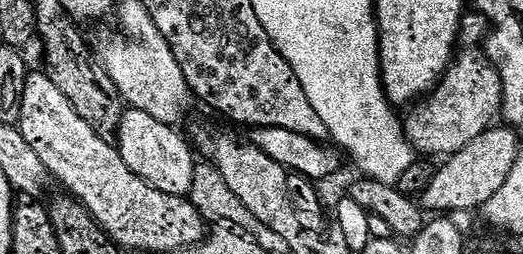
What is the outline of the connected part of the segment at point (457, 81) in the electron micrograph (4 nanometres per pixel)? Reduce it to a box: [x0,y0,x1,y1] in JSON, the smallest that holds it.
[403,47,503,158]

